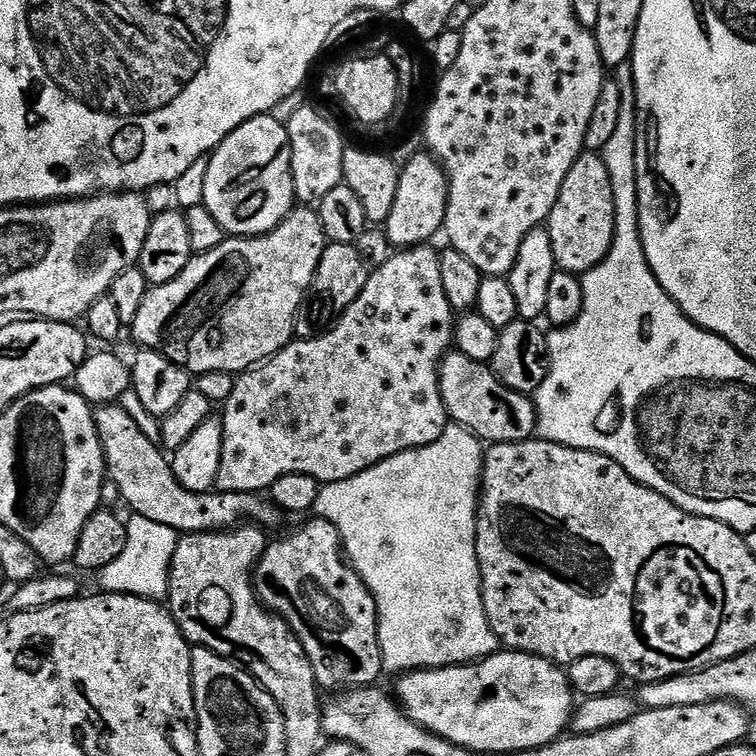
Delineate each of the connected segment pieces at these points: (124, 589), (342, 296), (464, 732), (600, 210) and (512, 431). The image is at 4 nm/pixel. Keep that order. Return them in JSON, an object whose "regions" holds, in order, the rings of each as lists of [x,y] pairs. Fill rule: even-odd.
{"regions":[[[[132,514],[127,517],[128,537],[126,550],[110,562],[110,566],[100,569],[98,579],[105,593],[140,596],[143,600],[163,601],[168,595],[168,575],[172,569],[172,559],[178,533],[170,526],[152,524],[146,518]]],[[[329,243],[322,254],[322,262],[318,262],[318,270],[312,279],[312,285],[304,295],[302,306],[296,315],[297,340],[312,340],[321,332],[332,327],[345,310],[362,294],[370,275],[370,264],[364,261],[361,249],[354,244]]],[[[501,650],[492,656],[486,656],[483,660],[470,664],[458,664],[451,668],[429,668],[427,670],[405,672],[397,680],[400,681],[396,684],[396,692],[394,691],[395,699],[415,724],[422,726],[428,732],[433,732],[434,735],[446,742],[470,750],[473,754],[480,754],[480,752],[520,752],[520,754],[526,754],[535,748],[545,748],[547,744],[553,744],[565,735],[574,711],[574,693],[571,684],[568,682],[567,671],[561,665],[553,664],[551,660],[544,660],[540,656],[531,656],[528,652]]],[[[585,150],[574,162],[574,166],[570,166],[570,174],[566,174],[562,190],[558,190],[558,202],[554,202],[554,210],[546,221],[557,269],[583,274],[598,266],[614,242],[615,217],[610,170],[606,170],[603,155]]],[[[452,350],[444,357],[440,364],[440,393],[442,402],[446,406],[451,423],[460,424],[475,439],[493,444],[509,444],[531,440],[536,436],[536,406],[531,395],[510,390],[503,382],[492,373],[487,363],[466,358],[462,353]]]]}

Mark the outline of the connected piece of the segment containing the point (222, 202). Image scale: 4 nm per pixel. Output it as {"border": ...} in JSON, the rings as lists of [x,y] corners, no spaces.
{"border":[[[265,114],[247,120],[219,144],[208,160],[202,203],[229,237],[273,232],[297,203],[288,130],[283,119],[274,117]]]}

